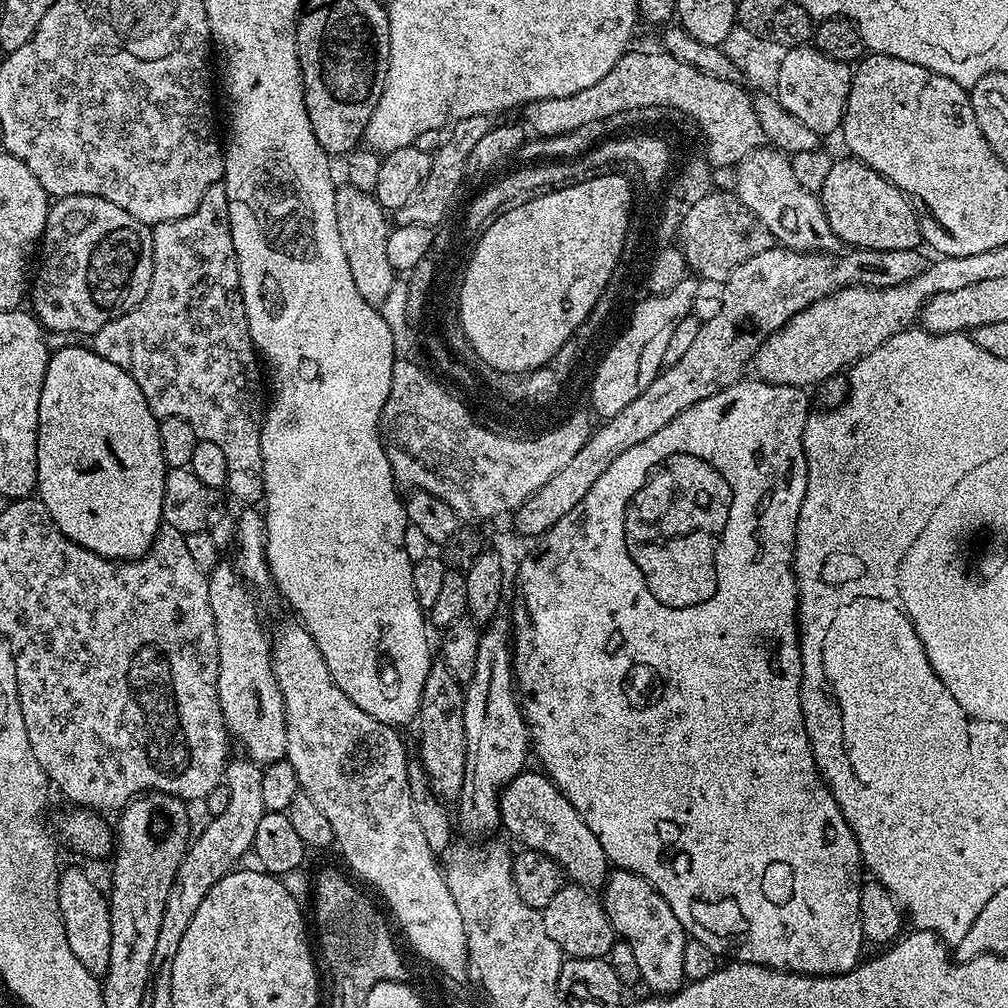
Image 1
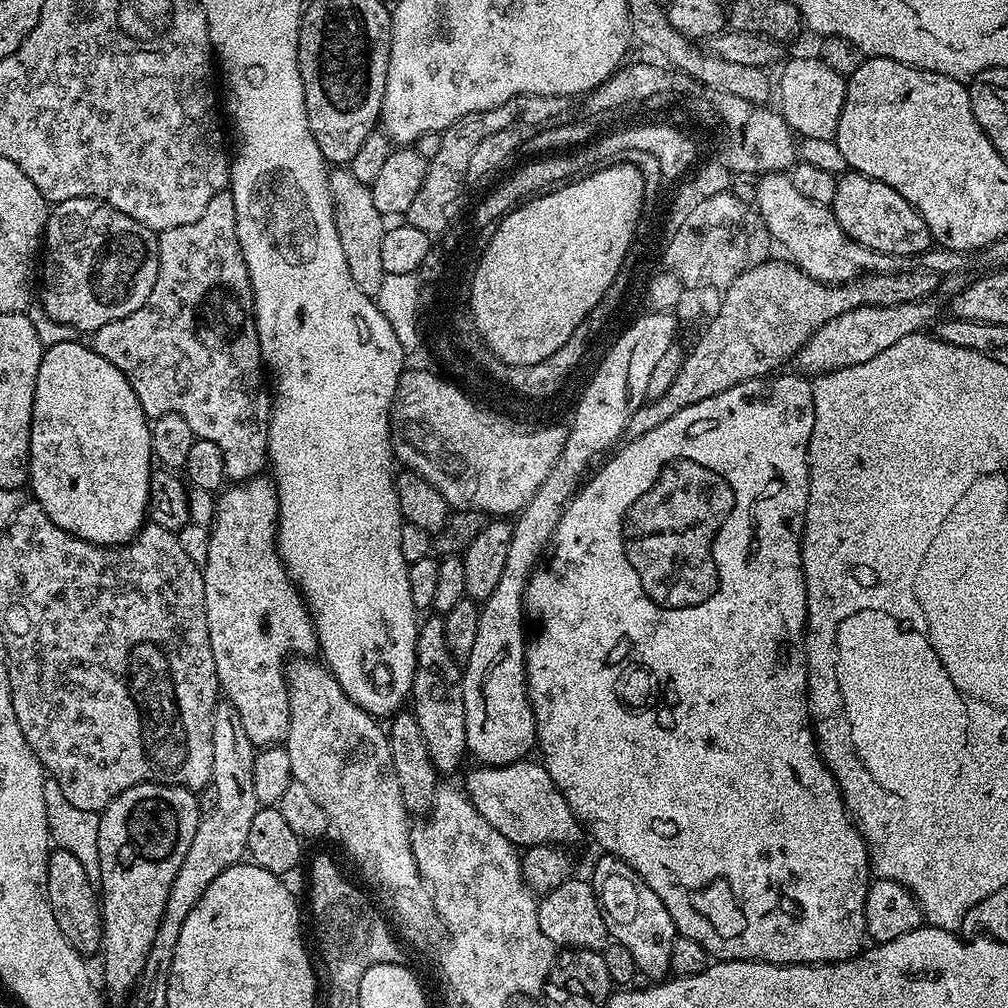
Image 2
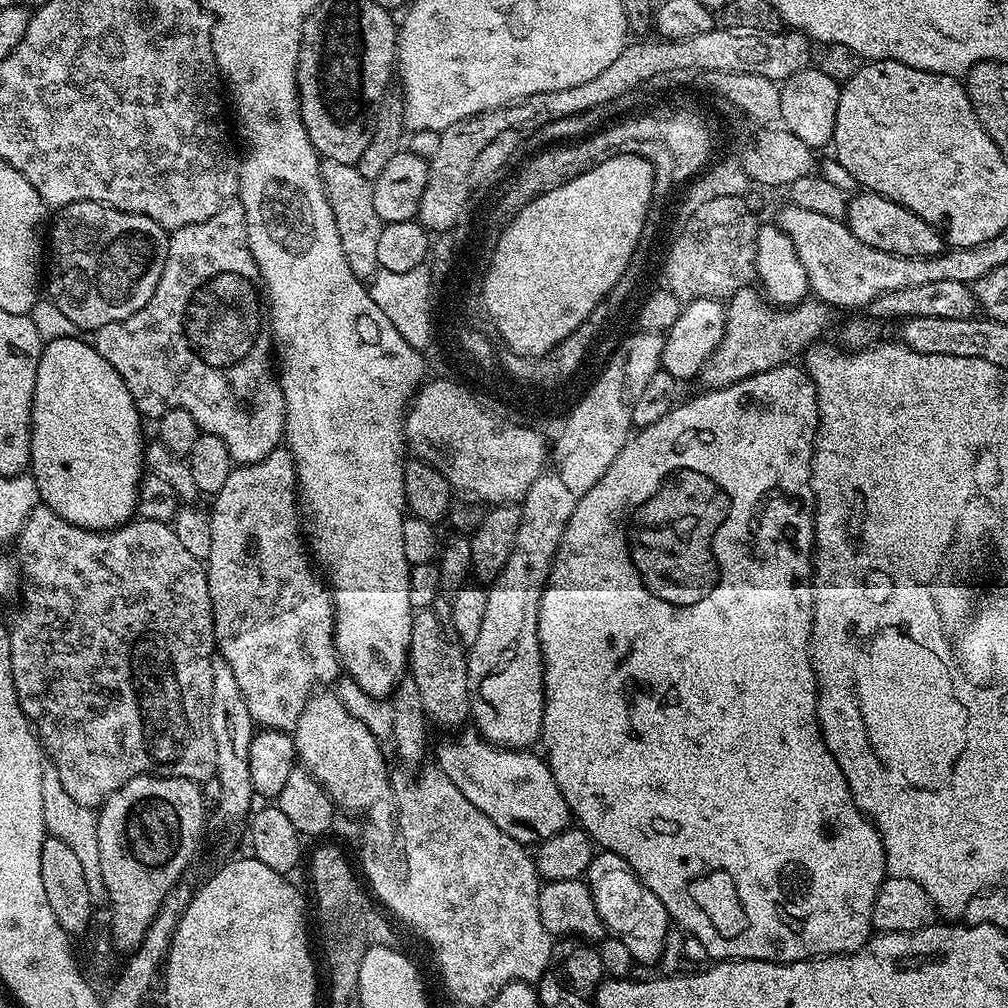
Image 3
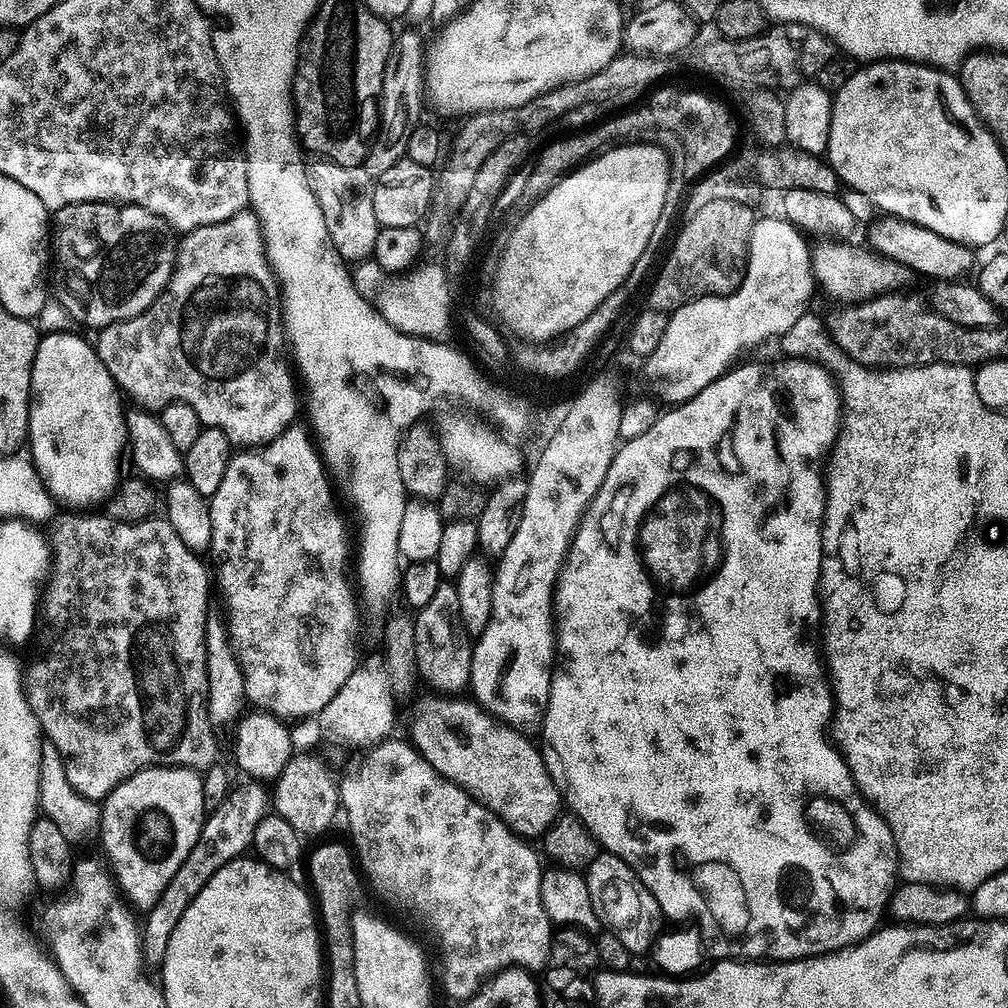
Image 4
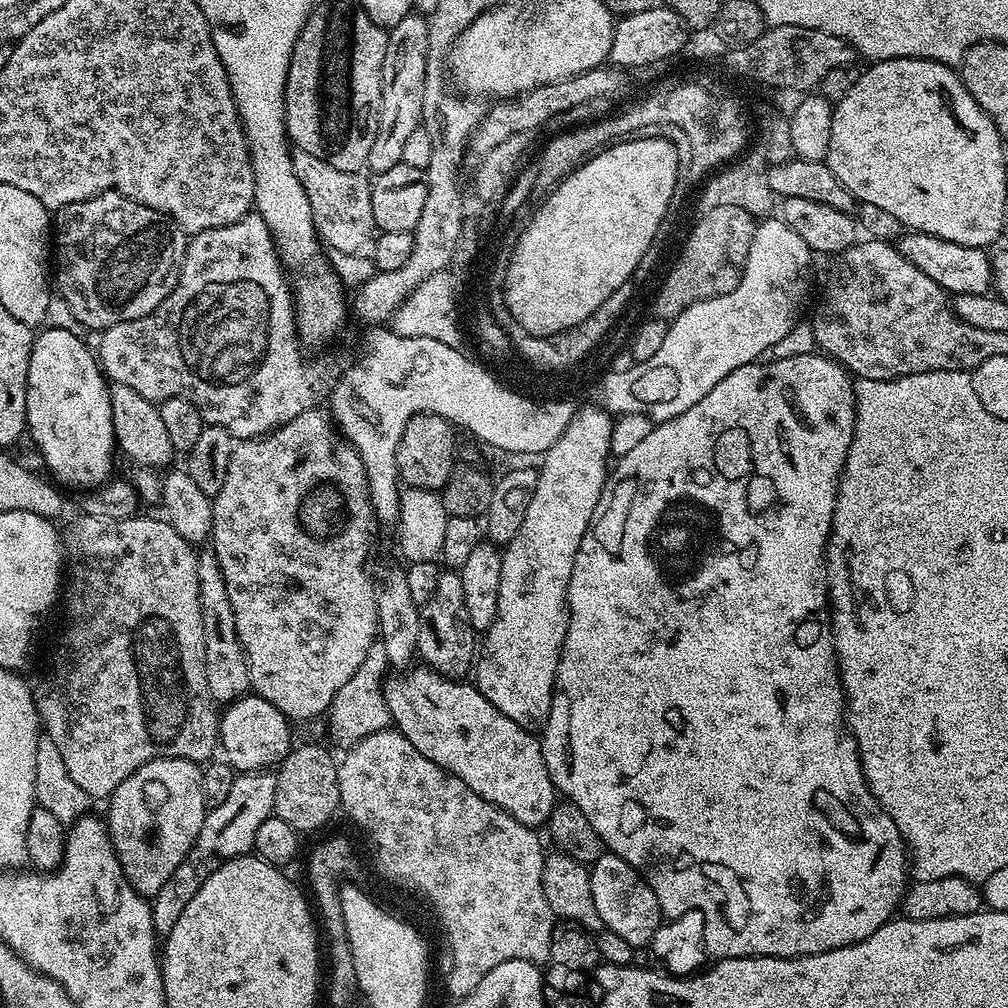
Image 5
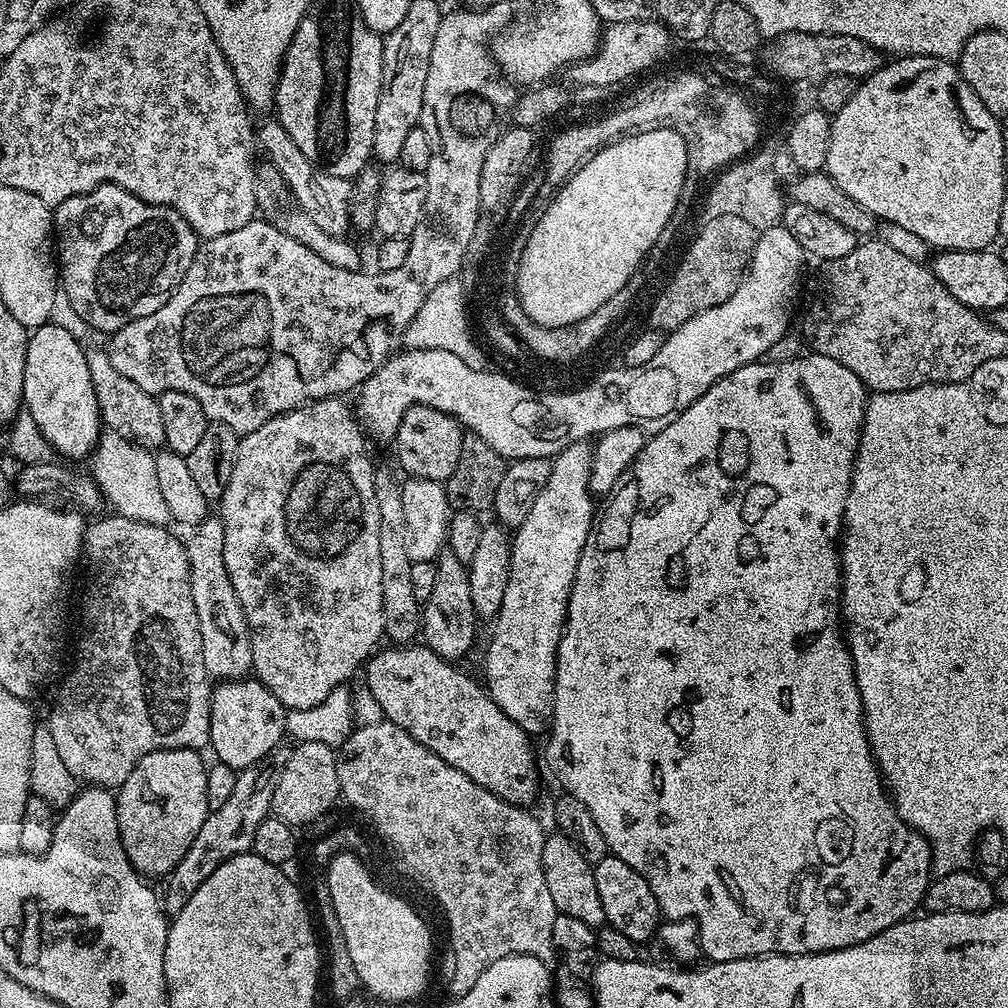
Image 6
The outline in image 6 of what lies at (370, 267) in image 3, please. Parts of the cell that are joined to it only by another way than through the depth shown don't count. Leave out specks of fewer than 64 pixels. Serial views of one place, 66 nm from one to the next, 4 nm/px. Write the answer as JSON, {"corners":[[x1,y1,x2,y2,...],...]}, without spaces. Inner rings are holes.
{"corners":[[269,118,261,128,259,125,258,144,263,155,265,152,269,162,276,167,275,175,282,181,283,187,287,191,289,188,293,198,300,203,297,204,299,211,306,213,319,228,326,230,326,234,347,237,349,235,348,227,351,229,354,224,352,215,353,181,323,172,316,165,311,164,306,158,306,154,302,154,302,150,298,150,298,146,294,146,290,134,286,134,286,130,275,118]]}

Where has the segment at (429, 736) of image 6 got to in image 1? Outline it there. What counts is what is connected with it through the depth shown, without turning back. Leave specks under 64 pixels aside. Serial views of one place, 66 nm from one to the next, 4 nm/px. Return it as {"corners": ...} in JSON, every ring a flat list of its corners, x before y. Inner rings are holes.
{"corners":[[543,771,520,772,500,793,500,824,518,845,543,852,562,870,571,883,587,890,600,890,608,879,610,862,590,826,582,822,578,810,570,806,560,789]]}

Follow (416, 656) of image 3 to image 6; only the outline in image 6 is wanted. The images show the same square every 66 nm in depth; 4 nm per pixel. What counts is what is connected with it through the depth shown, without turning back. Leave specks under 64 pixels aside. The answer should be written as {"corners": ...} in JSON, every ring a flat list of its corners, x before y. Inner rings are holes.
{"corners":[[443,551,436,560,438,575,430,598,422,606,422,640,434,654,443,660,460,662,460,659,472,648,476,640,478,617,474,602,470,599,470,578,468,566,463,564,450,551]]}

